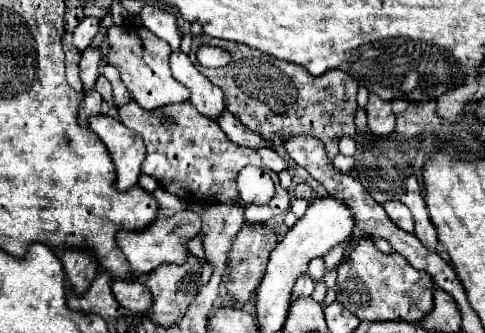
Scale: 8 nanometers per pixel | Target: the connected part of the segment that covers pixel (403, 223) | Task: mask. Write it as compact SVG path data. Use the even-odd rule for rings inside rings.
M386 202L384 210L388 212L390 220L404 232L414 232L414 222L412 222L412 214L408 210L408 206L404 206L402 202Z

